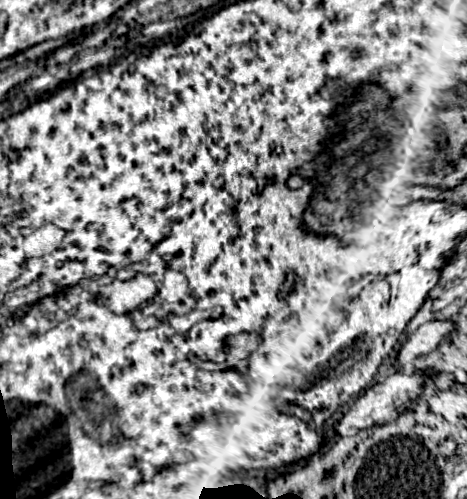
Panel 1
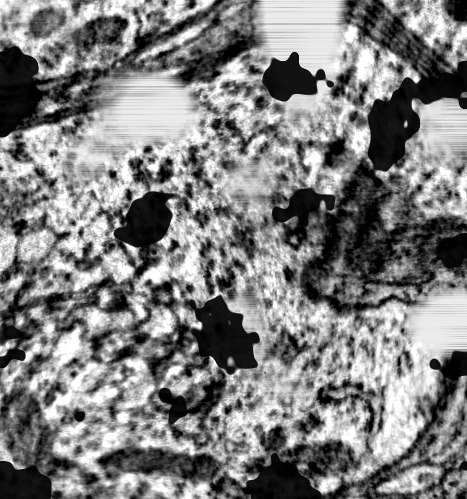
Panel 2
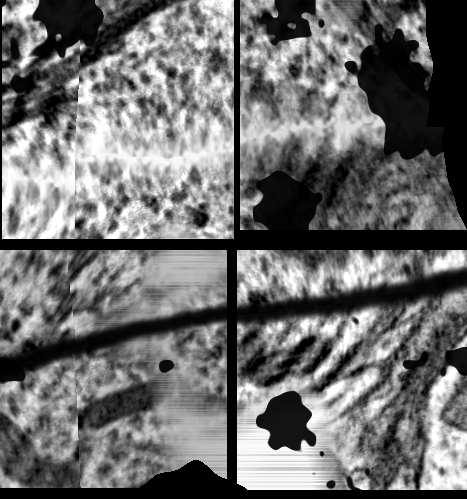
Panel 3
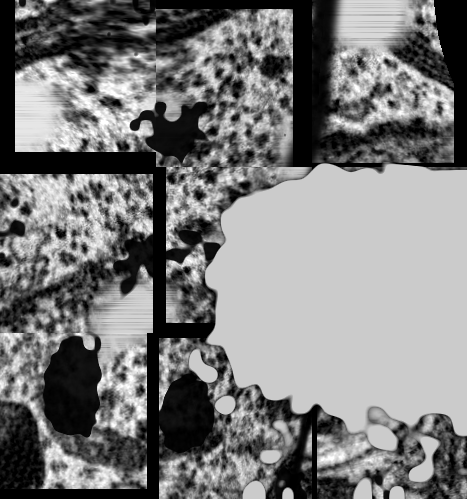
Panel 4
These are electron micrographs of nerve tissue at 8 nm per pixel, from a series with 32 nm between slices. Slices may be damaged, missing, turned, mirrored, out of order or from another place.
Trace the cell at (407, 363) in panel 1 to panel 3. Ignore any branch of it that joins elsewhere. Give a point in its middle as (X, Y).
(386, 345)

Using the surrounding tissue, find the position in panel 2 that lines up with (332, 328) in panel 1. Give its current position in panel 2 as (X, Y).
(300, 429)

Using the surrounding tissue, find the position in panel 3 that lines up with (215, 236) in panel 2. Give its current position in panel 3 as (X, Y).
(167, 218)

